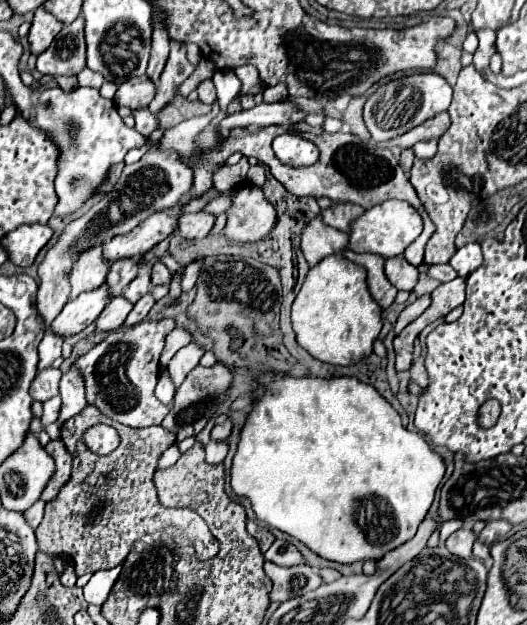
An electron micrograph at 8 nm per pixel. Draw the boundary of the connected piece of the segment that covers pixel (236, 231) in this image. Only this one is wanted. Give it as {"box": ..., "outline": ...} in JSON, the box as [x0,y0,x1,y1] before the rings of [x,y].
{"box":[222,183,276,243],"outline":[[[242,183],[234,187],[232,205],[226,211],[222,235],[236,243],[256,243],[270,235],[276,225],[276,209],[266,199],[262,187]]]}

